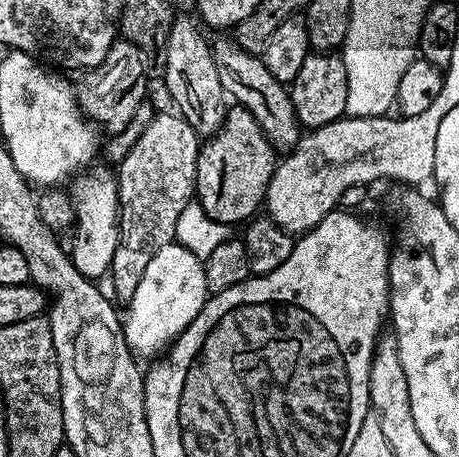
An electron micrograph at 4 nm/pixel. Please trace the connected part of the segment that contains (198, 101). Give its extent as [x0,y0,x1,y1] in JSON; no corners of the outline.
[163,17,227,136]

